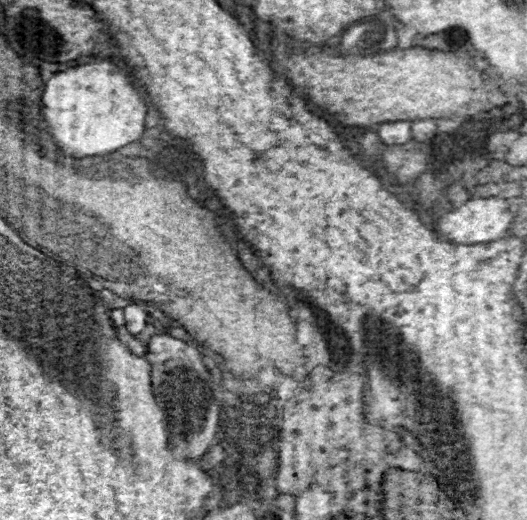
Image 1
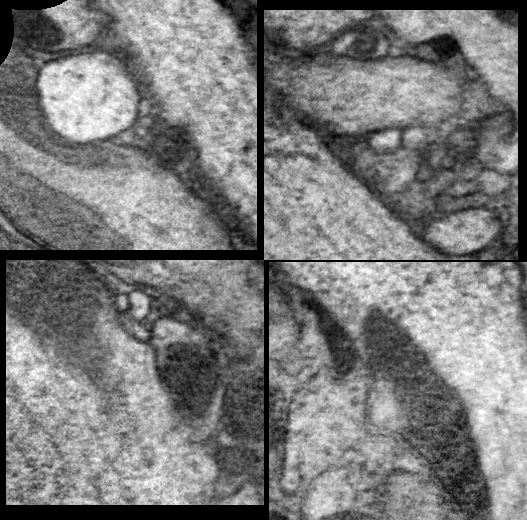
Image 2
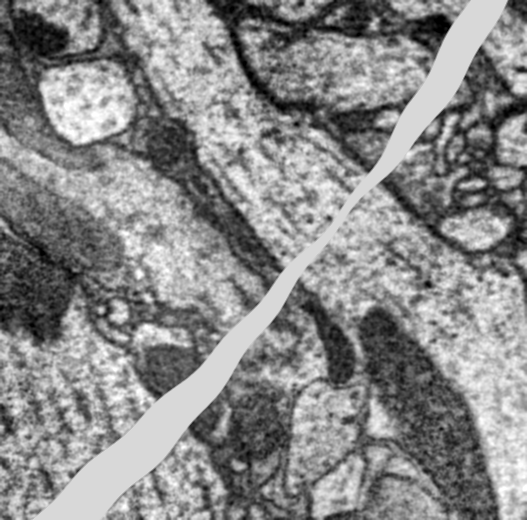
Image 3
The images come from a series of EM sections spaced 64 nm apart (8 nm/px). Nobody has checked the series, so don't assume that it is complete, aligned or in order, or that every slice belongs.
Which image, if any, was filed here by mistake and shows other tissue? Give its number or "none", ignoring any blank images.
none

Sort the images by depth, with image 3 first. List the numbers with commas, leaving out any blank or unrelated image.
3, 2, 1

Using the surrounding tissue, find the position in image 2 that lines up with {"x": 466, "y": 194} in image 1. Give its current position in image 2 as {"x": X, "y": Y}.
{"x": 456, "y": 203}

